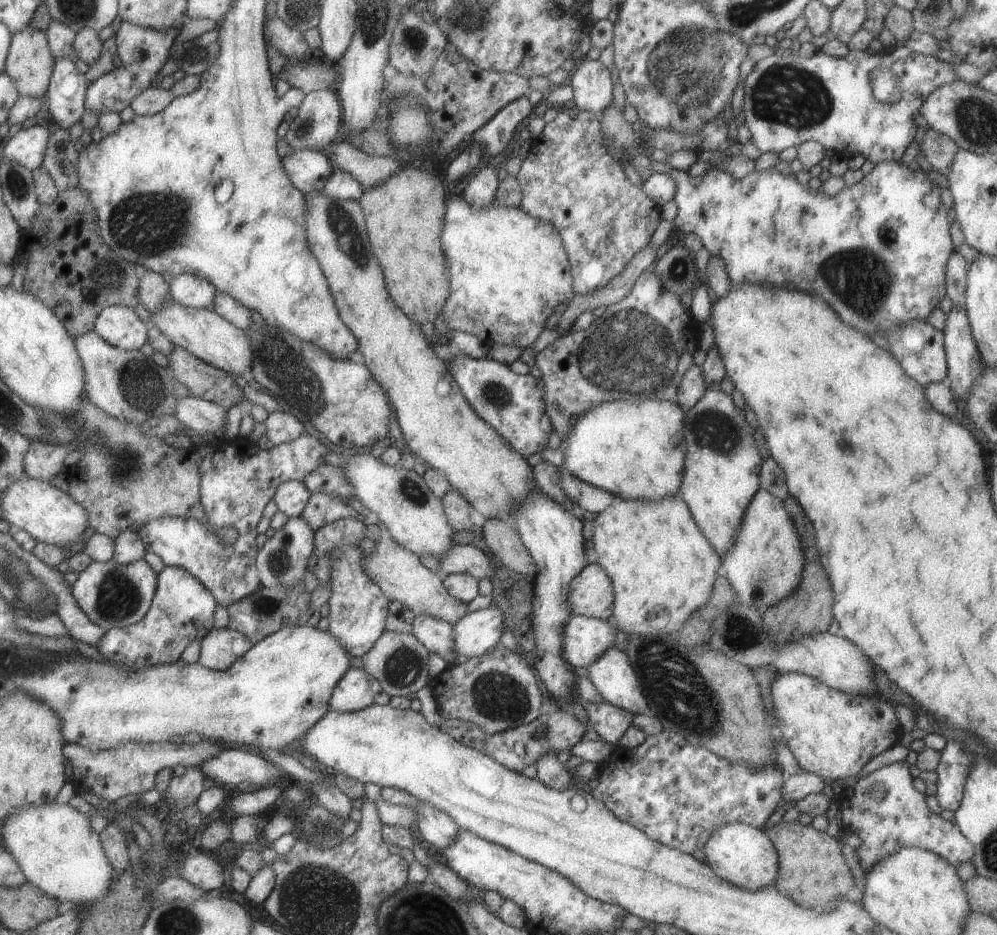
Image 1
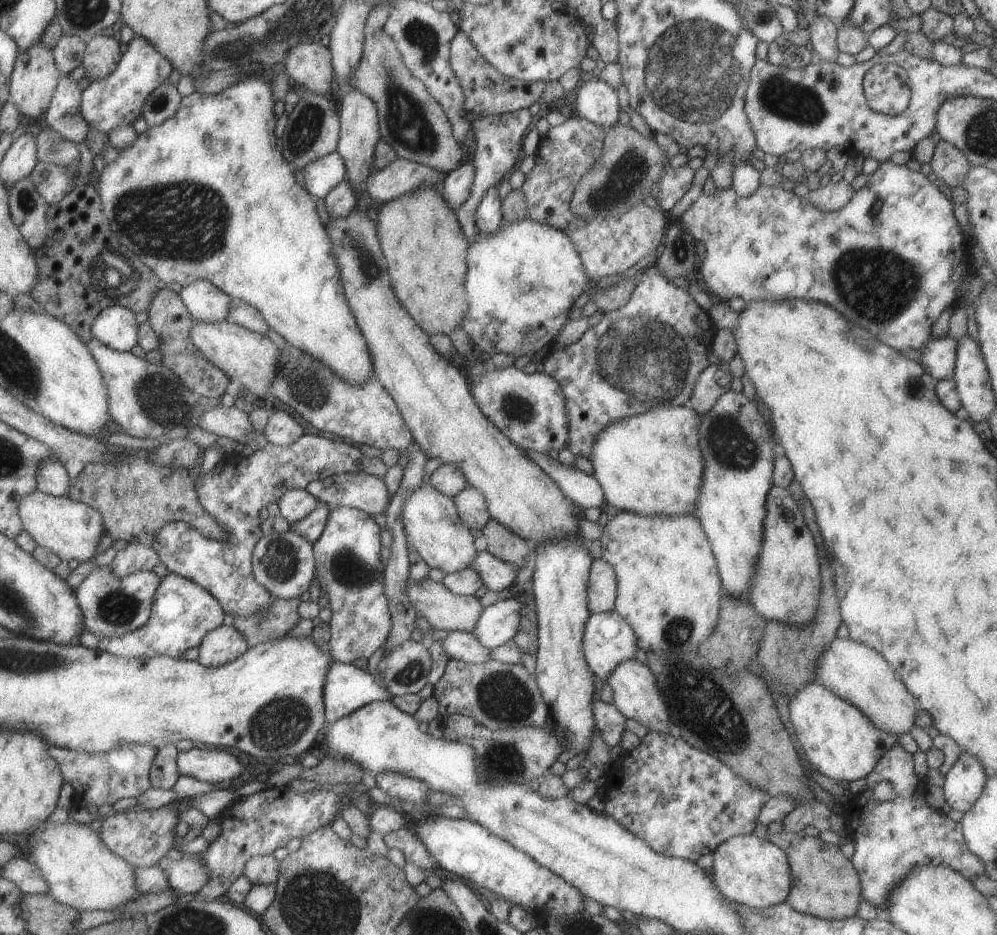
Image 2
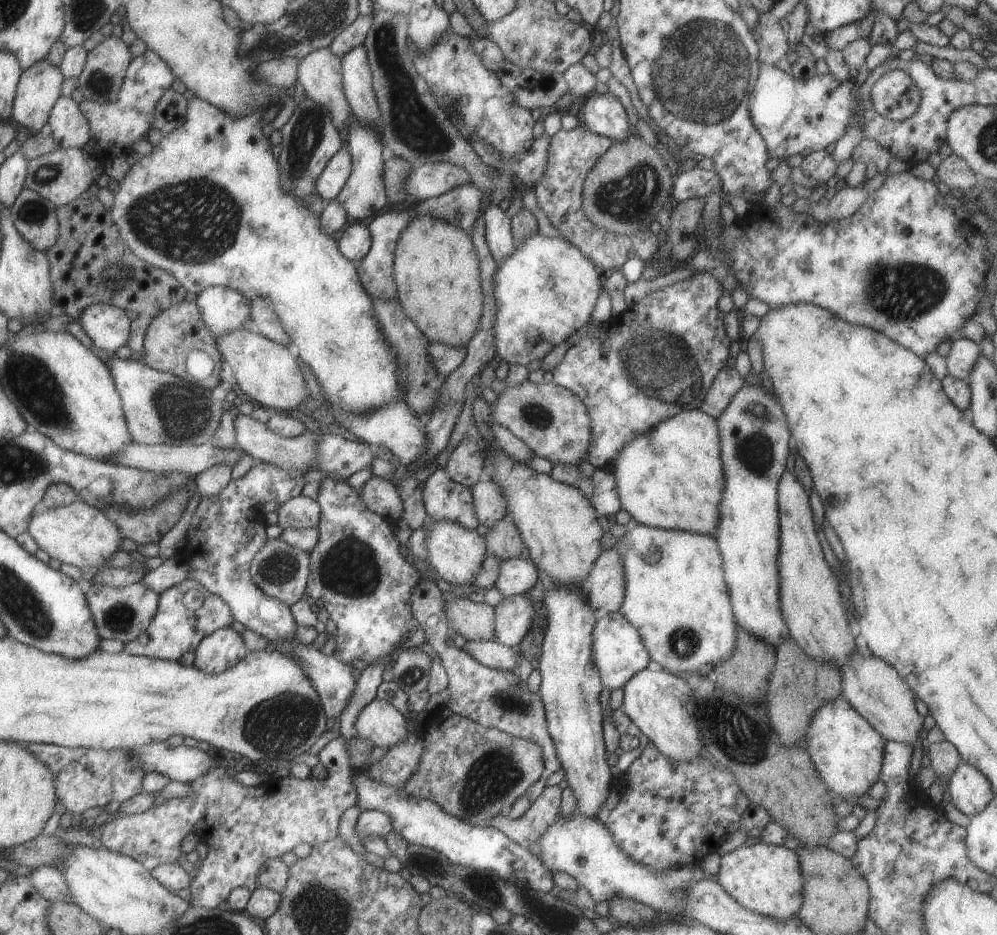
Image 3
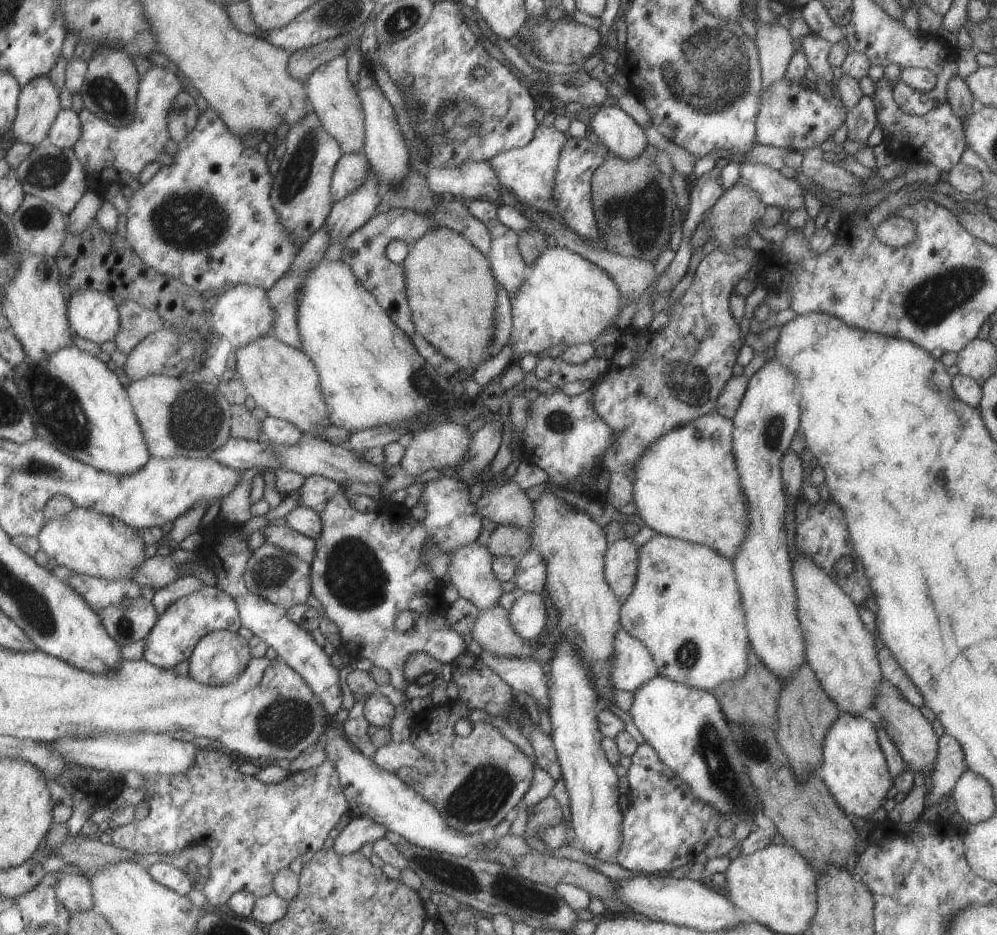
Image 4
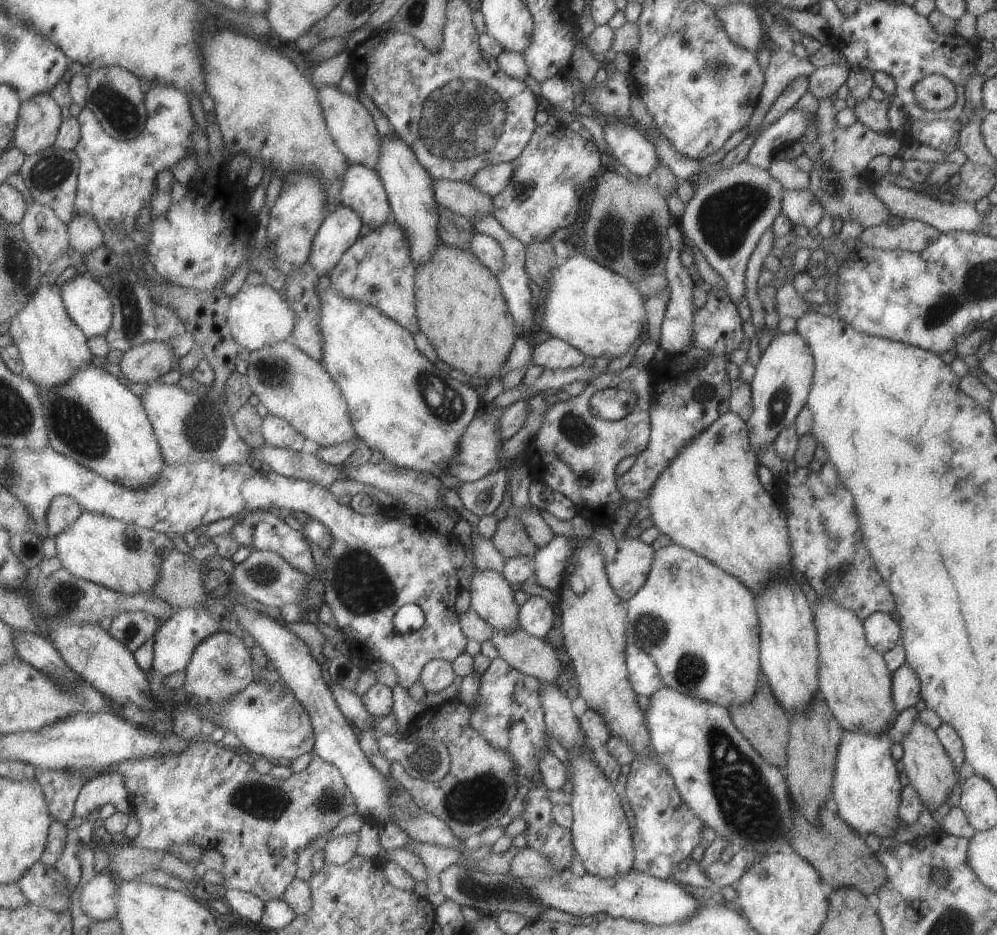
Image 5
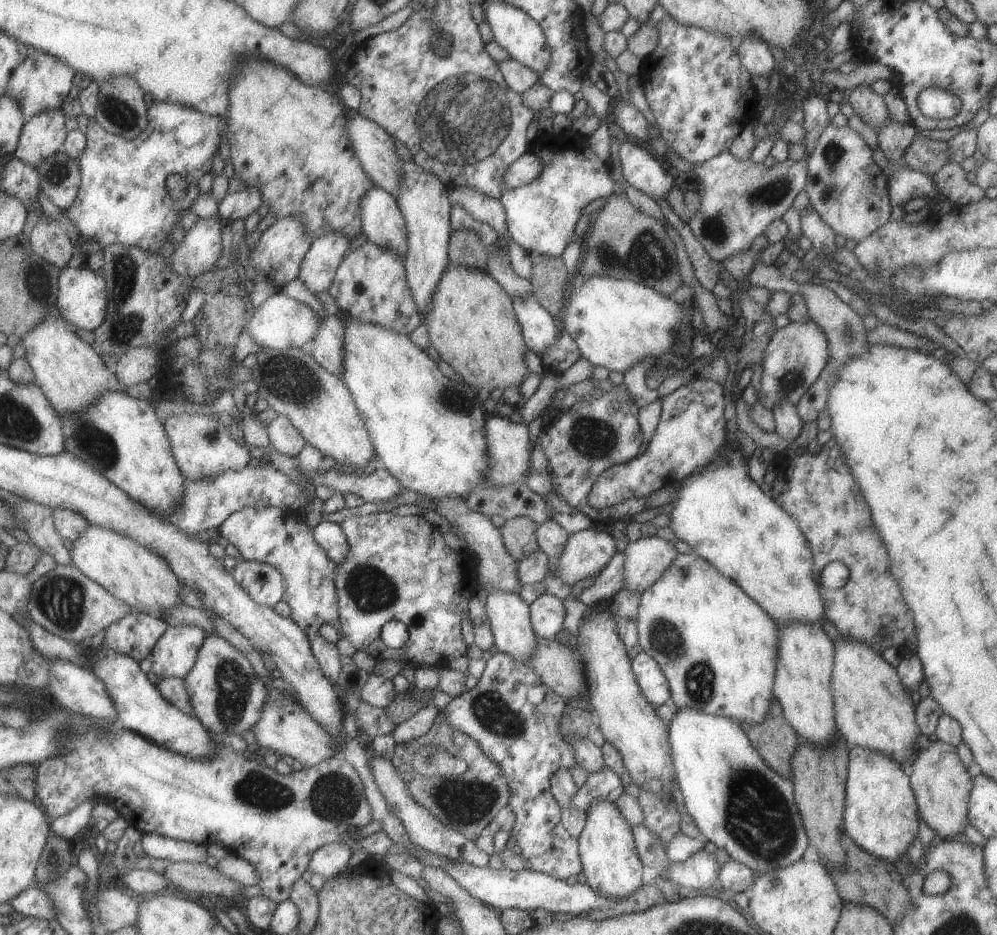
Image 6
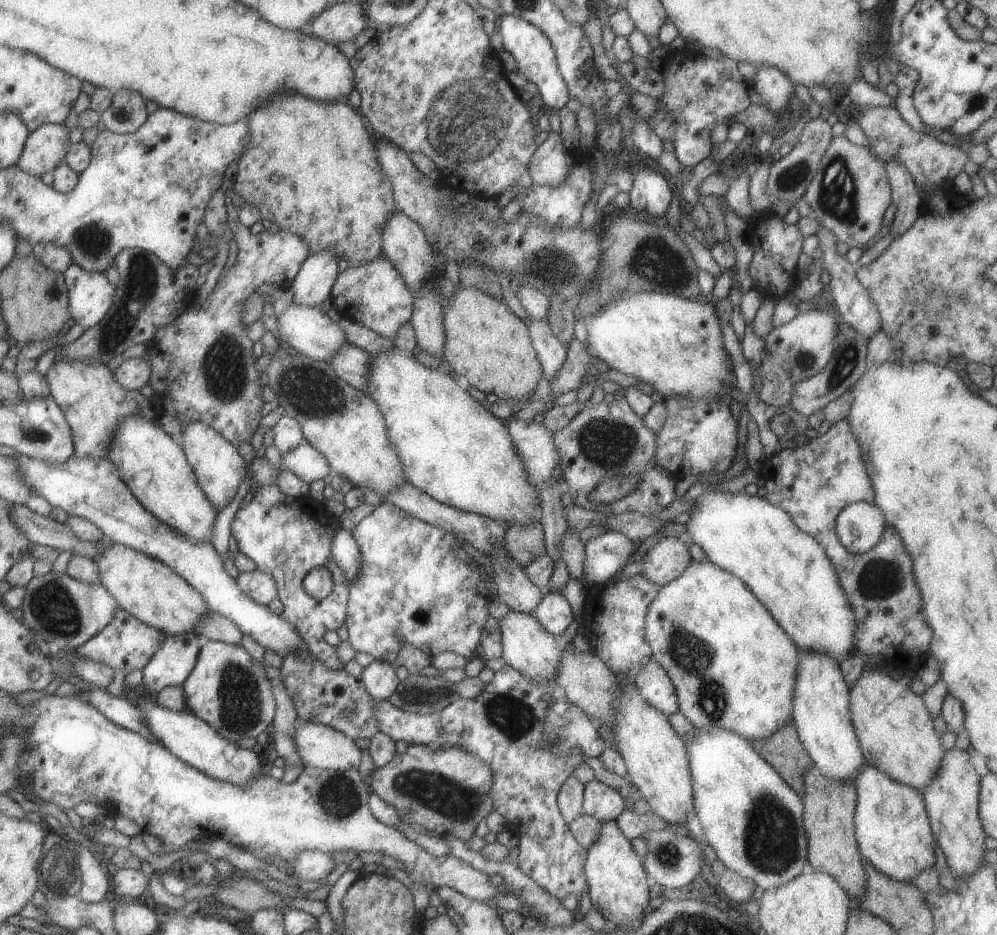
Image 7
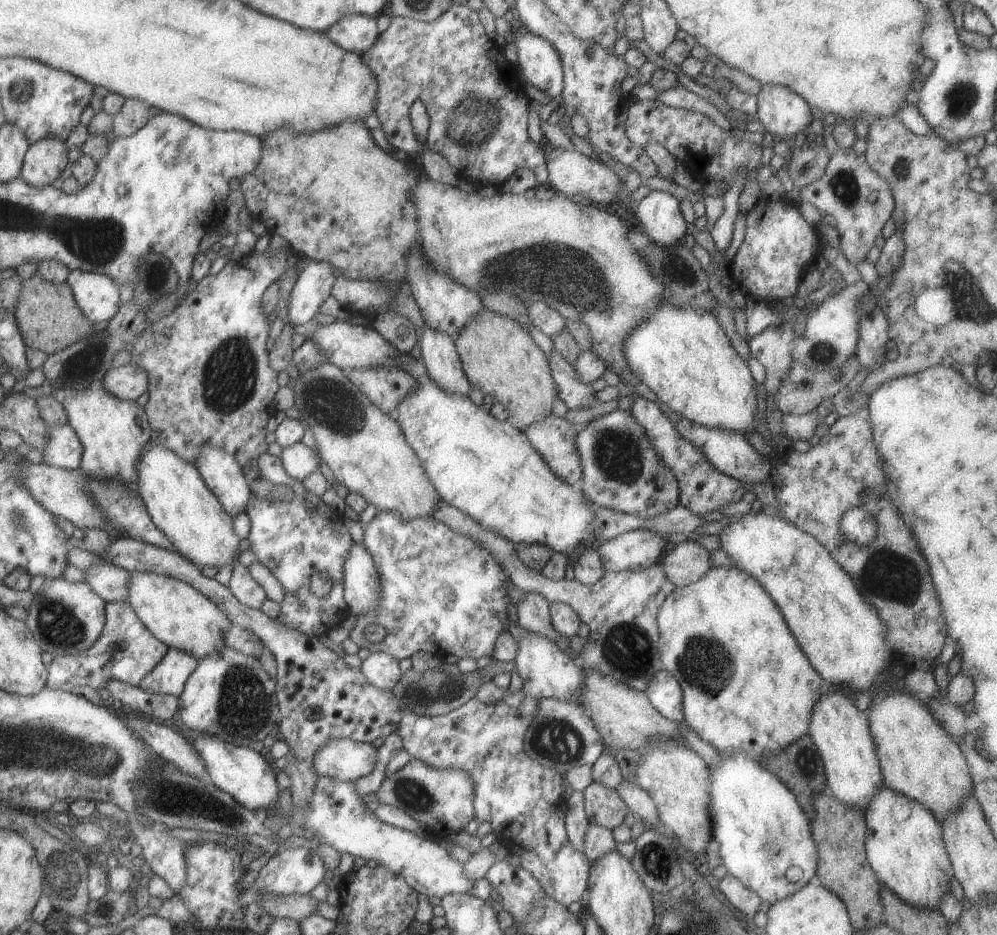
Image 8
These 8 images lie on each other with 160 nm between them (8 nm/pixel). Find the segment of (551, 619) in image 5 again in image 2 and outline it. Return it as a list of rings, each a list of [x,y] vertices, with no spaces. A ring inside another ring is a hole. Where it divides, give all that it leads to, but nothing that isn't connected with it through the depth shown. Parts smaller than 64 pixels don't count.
[[[500,596],[481,611],[472,633],[486,649],[501,646],[515,636],[519,624],[519,605],[520,602],[512,596]]]

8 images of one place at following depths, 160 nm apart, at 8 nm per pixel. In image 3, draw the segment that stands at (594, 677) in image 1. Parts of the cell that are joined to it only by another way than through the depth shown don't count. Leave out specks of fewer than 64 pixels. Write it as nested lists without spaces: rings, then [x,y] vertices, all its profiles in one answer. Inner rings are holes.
[[[647,668],[639,670],[636,674],[633,674],[623,687],[623,702],[620,709],[629,718],[630,722],[633,722],[634,726],[651,742],[665,758],[669,760],[681,760],[681,762],[689,762],[693,758],[699,758],[699,756],[708,757],[705,754],[705,744],[701,742],[701,734],[699,734],[699,728],[697,724],[699,720],[697,718],[697,704],[693,704],[693,694],[691,694],[691,686],[689,682],[683,680],[683,675],[677,676],[668,671],[651,672]]]

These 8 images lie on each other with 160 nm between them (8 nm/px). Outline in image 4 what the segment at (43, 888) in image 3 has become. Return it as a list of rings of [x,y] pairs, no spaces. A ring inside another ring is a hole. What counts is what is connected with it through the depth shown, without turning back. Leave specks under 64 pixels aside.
[[[57,872],[54,891],[57,900],[70,912],[77,913],[92,908],[93,897],[90,880],[84,875]]]

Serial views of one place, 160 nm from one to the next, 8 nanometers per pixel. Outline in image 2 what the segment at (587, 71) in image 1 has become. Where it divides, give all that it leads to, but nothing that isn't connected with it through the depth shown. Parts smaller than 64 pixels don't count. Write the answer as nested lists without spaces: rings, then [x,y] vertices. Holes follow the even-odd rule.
[[[595,70],[594,78],[578,84],[575,108],[578,117],[607,128],[618,122],[617,114],[621,108],[617,102],[617,91],[597,80],[597,74]]]

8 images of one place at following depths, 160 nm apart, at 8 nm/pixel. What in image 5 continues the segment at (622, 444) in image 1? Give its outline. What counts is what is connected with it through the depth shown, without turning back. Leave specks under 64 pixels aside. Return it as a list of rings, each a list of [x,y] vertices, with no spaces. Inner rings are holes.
[[[727,411],[723,413],[717,420],[714,420],[701,434],[698,434],[694,439],[691,439],[682,449],[675,455],[675,458],[670,461],[666,469],[657,477],[653,483],[651,490],[644,503],[650,510],[650,518],[653,520],[653,525],[665,536],[669,536],[671,542],[685,547],[687,550],[692,550],[695,554],[701,555],[709,562],[724,570],[727,574],[733,575],[739,582],[742,582],[755,595],[762,585],[774,574],[779,573],[782,569],[787,575],[791,574],[794,566],[791,562],[790,546],[788,543],[788,526],[786,525],[786,516],[783,515],[782,506],[778,498],[765,491],[763,486],[757,479],[756,469],[759,466],[756,454],[750,445],[746,422],[743,422],[737,413]]]

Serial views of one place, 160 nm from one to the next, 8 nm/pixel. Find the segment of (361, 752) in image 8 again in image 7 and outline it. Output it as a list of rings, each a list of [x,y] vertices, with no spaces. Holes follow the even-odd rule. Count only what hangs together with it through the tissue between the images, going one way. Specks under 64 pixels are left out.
[[[313,722],[293,724],[293,744],[303,766],[315,769],[358,768],[361,750],[341,732]]]

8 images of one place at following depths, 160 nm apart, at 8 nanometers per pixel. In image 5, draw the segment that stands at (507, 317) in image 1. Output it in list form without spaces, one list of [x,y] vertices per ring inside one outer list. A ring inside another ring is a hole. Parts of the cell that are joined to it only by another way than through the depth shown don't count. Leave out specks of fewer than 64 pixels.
[[[569,254],[550,270],[548,275],[549,290],[544,303],[543,326],[539,329],[564,340],[582,352],[585,357],[606,356],[611,361],[623,356],[635,340],[643,339],[647,329],[647,315],[644,309],[644,296],[628,278],[602,267],[595,261],[581,254]]]

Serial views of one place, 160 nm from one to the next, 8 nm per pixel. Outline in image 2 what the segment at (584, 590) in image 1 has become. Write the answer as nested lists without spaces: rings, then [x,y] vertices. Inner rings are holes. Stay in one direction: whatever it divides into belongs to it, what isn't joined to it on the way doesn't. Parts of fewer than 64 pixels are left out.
[[[603,558],[592,559],[586,588],[588,609],[591,613],[611,612],[616,597],[616,574]]]

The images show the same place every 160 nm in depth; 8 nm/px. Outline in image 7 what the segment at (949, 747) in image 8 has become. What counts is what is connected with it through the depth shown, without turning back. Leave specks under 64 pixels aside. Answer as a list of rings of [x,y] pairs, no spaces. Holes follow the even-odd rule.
[[[865,666],[857,683],[849,689],[850,717],[858,745],[868,765],[922,793],[934,779],[946,750],[939,741],[940,735],[933,731],[933,718],[921,697],[909,688],[908,680],[895,679],[884,670],[879,674],[873,669]]]

